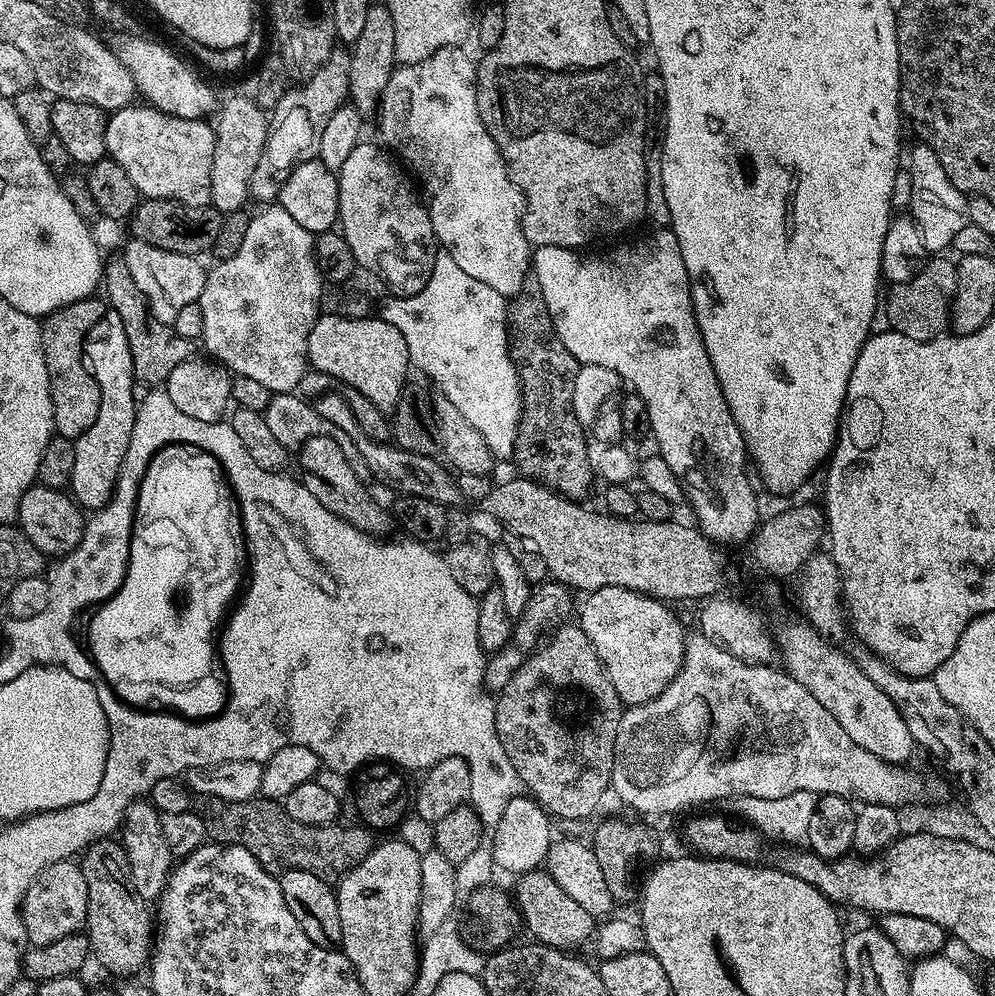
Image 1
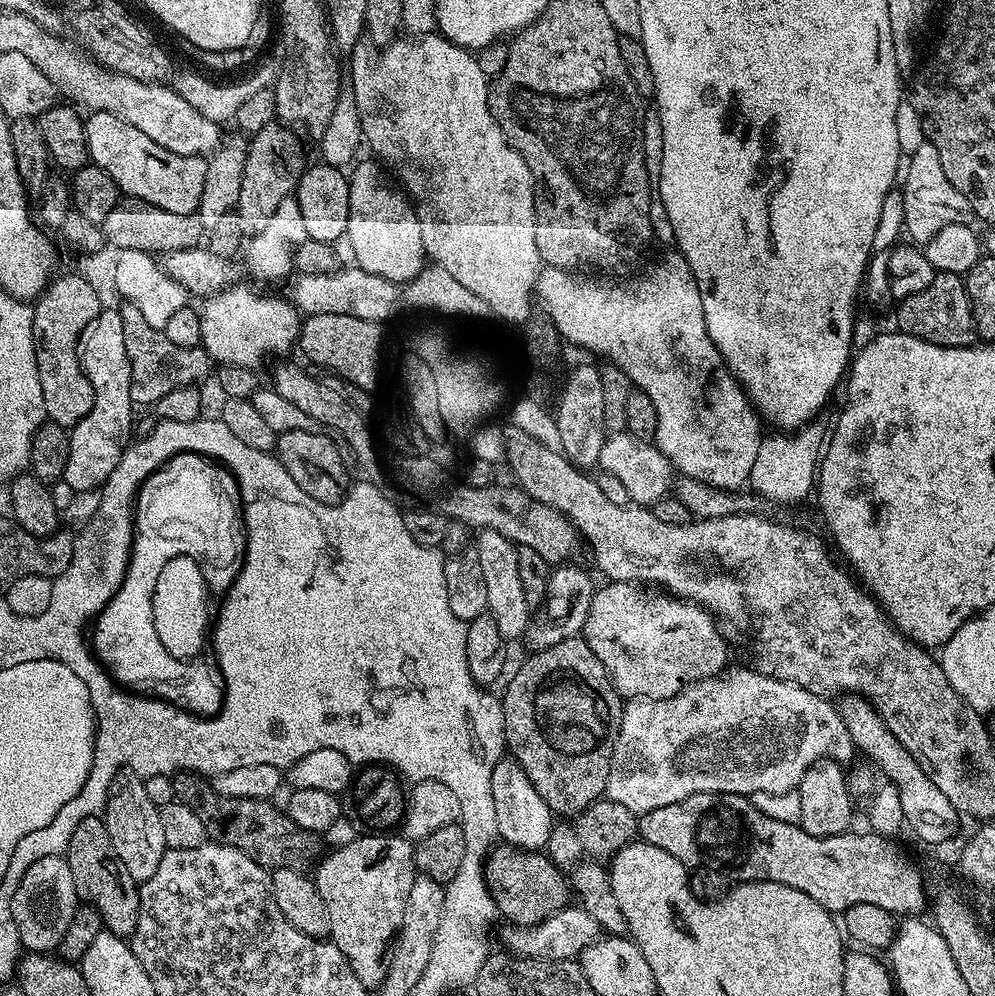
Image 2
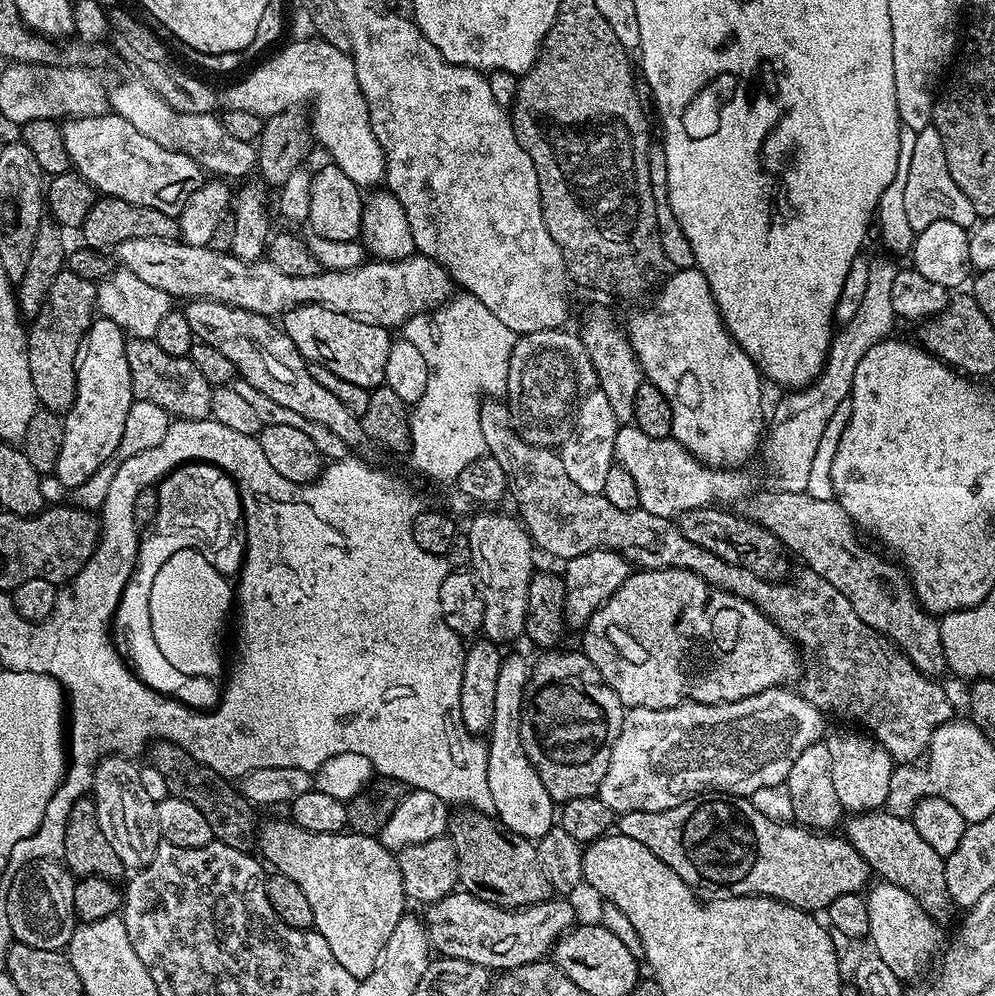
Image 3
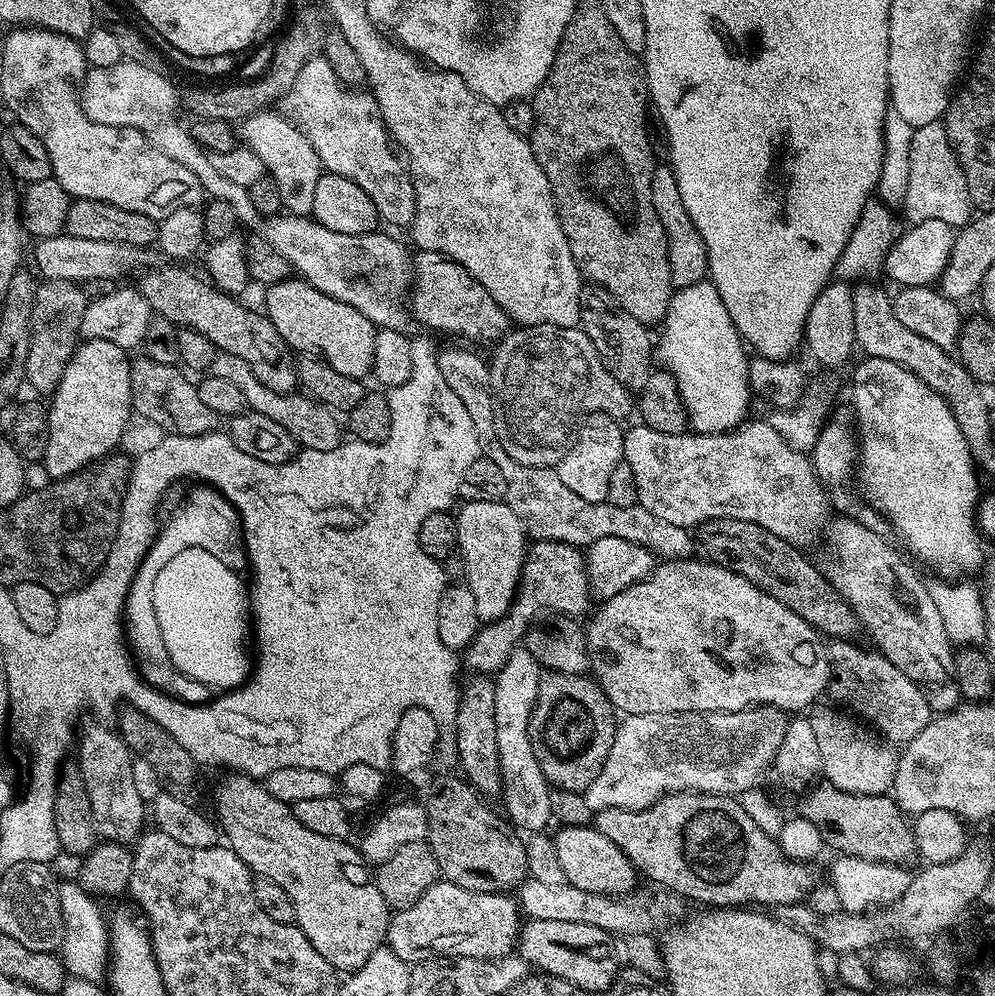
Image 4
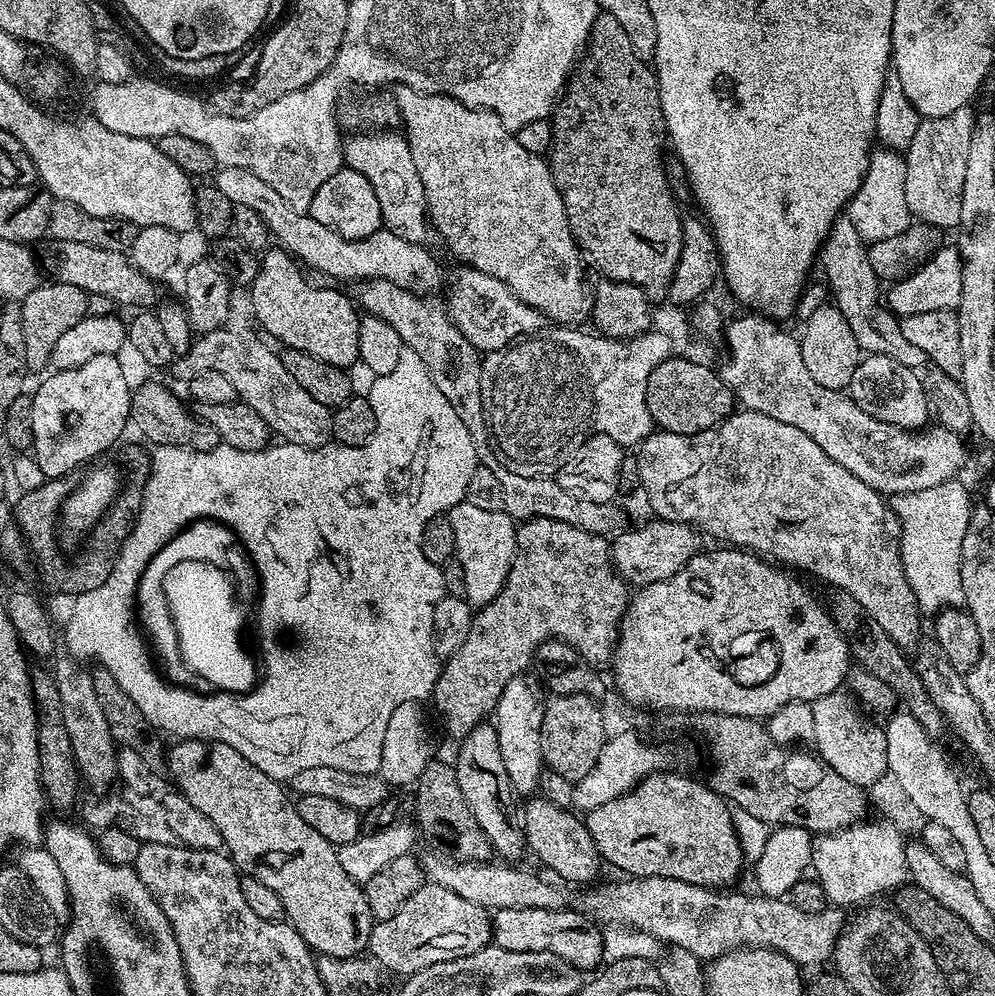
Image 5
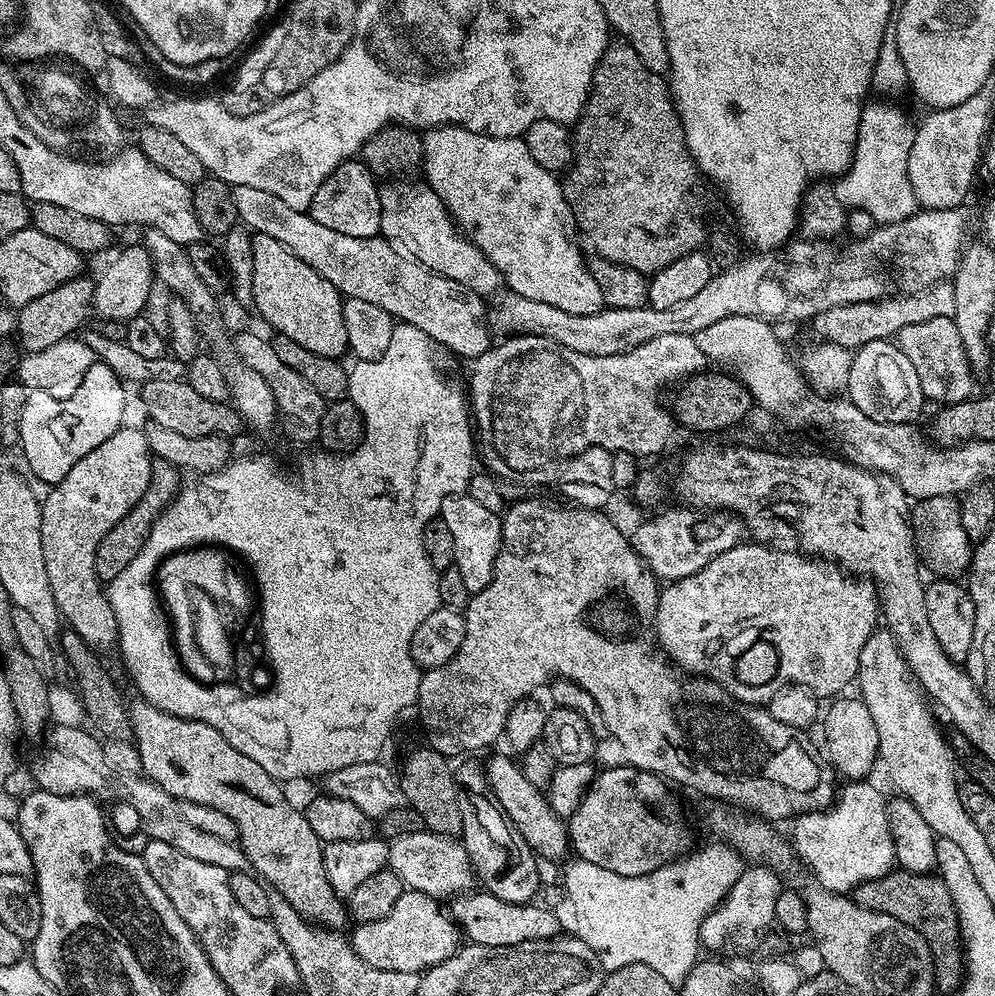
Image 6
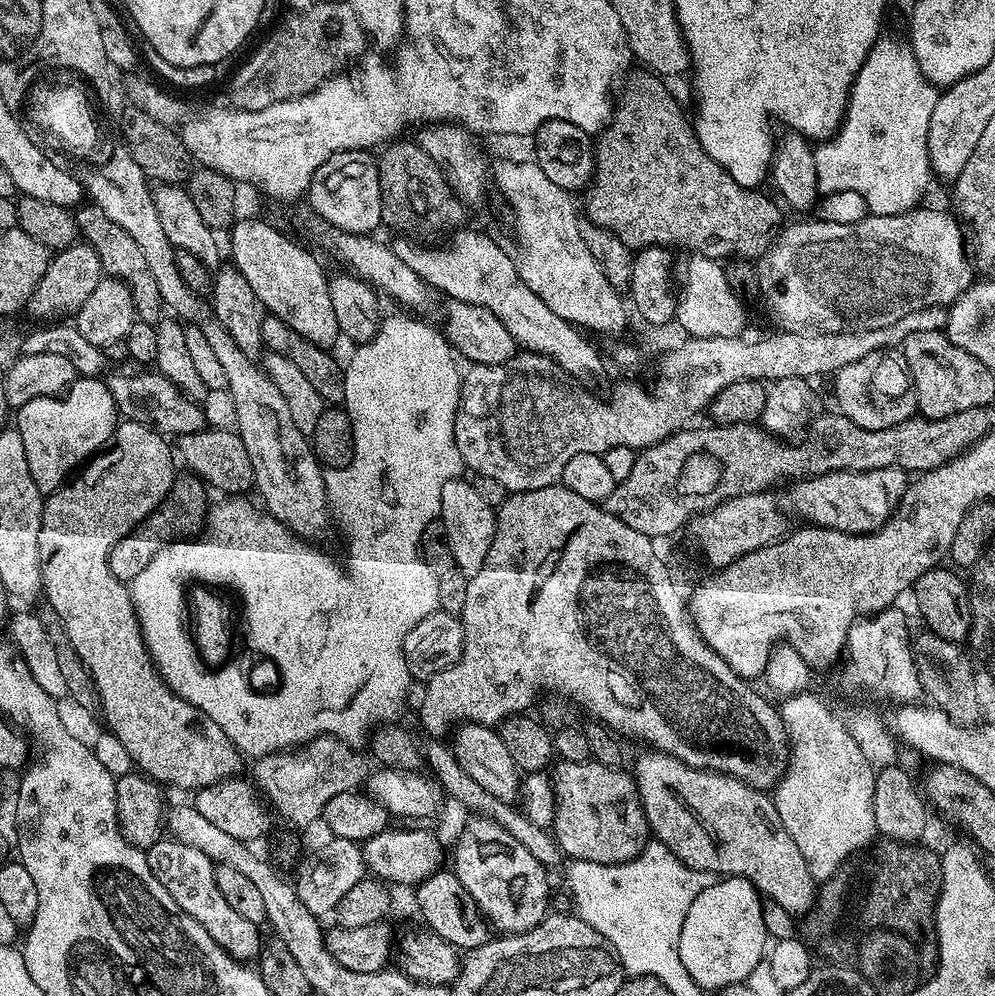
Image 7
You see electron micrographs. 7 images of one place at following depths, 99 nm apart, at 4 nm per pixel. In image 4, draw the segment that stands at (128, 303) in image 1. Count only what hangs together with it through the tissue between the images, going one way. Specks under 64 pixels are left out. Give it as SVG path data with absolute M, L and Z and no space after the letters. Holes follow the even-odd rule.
M141 355L139 359L131 361L130 370L132 410L137 417L141 416L142 419L165 428L163 431L173 436L197 436L217 431L218 415L201 401L196 393L197 385L188 381L177 365L159 364L146 355Z

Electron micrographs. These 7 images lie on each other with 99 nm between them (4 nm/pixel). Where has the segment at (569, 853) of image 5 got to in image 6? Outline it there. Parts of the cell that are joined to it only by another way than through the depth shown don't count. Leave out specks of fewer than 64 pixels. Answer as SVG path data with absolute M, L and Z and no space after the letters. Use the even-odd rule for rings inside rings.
M511 755L492 756L488 764L483 765L488 776L488 787L505 814L514 822L518 834L526 838L526 842L536 853L537 857L548 860L560 860L567 852L570 852L568 843L568 826L565 817L558 815L548 804L548 797L541 789L534 786L524 776L519 763Z

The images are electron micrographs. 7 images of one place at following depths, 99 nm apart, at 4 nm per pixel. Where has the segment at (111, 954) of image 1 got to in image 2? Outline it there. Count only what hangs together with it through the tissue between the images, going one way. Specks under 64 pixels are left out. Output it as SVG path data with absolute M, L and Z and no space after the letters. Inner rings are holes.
M99 815L86 818L74 828L74 834L70 836L66 859L70 874L74 874L77 897L98 910L107 931L128 938L138 922L140 890L138 881L130 878L130 870L126 870L122 858L118 858L118 850L114 850L113 835L110 830L106 830Z

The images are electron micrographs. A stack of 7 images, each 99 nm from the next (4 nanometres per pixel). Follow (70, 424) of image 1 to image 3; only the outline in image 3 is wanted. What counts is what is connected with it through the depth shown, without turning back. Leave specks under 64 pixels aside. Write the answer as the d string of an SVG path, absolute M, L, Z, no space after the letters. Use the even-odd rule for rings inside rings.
M69 270L59 272L27 329L30 378L34 381L34 394L41 409L57 414L70 410L76 397L78 346L92 325L95 312L96 284Z

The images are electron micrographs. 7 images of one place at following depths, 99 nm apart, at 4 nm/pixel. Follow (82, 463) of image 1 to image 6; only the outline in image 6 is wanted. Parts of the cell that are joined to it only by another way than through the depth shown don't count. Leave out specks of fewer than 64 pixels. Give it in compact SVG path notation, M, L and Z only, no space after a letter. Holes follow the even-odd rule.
M99 362L92 364L90 370L82 378L78 390L70 394L70 398L59 400L50 398L50 394L45 392L29 391L26 398L26 406L22 406L22 418L20 419L20 442L19 451L24 451L24 460L28 463L28 468L44 483L44 486L51 486L66 478L86 454L95 448L103 448L109 443L108 440L120 428L120 423L124 420L124 388L125 381L120 379L110 366Z

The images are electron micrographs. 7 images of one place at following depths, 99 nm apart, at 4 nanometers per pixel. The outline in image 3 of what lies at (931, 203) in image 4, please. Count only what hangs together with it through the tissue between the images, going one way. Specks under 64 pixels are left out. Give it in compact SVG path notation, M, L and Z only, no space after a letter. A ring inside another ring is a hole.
M929 126L917 134L905 198L907 219L916 234L939 221L956 222L967 230L977 223L978 217L974 206L970 206L970 198L962 194L958 182L954 182L950 174L950 166L946 166L946 146L942 146L942 134L938 134L936 128Z

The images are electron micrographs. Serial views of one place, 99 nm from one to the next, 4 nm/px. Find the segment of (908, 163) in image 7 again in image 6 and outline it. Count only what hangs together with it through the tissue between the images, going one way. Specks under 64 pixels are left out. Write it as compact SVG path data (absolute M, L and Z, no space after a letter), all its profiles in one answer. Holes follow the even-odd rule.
M882 102L886 104L865 103L860 119L860 133L856 139L856 149L852 155L852 167L835 181L834 187L838 194L838 202L844 204L845 209L861 208L870 219L876 220L877 225L893 224L910 218L918 210L916 195L910 186L908 173L908 159L910 146L914 146L916 124L911 120L896 102Z

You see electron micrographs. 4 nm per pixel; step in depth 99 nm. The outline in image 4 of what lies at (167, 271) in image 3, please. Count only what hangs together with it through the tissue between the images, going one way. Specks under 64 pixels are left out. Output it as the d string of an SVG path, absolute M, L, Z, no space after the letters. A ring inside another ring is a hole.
M67 234L54 237L46 237L35 241L36 249L32 252L32 260L36 263L35 271L39 273L45 281L49 280L71 280L73 284L82 285L85 281L92 279L110 279L115 281L118 274L132 272L140 263L148 266L152 263L151 251L144 250L133 244L123 244L122 242L94 242L94 238L74 238ZM417 251L414 256L410 316L436 332L453 332L468 340L492 340L499 342L508 335L510 321L508 315L490 298L486 286L478 282L461 264L437 252Z

